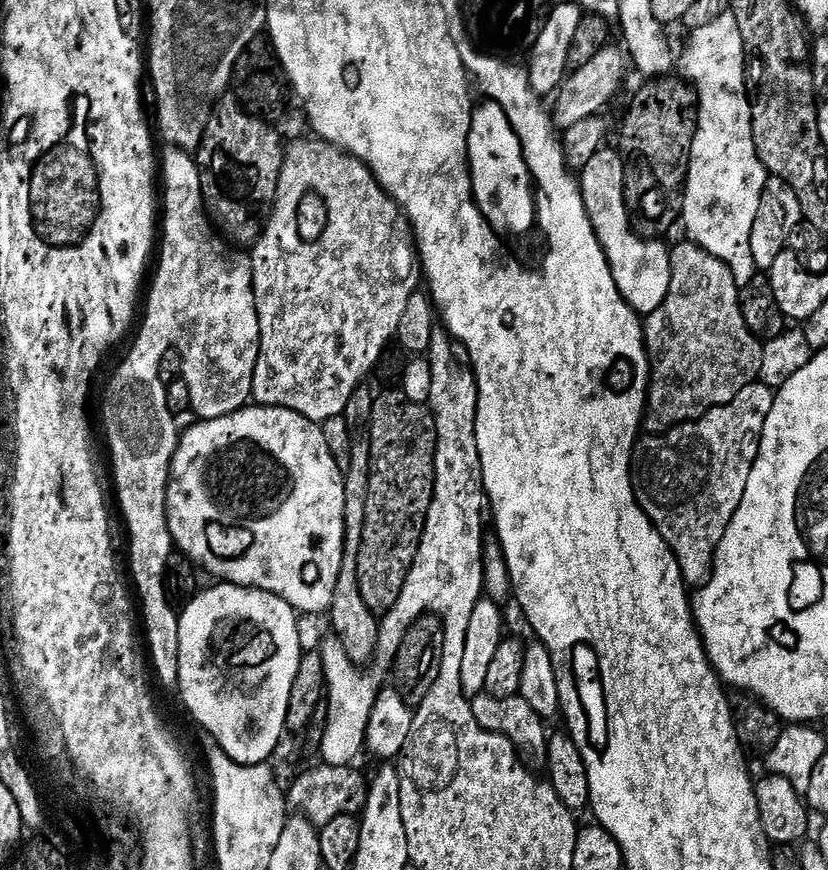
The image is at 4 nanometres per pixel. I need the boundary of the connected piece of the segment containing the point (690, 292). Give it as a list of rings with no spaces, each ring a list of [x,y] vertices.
[[[683,242],[671,249],[672,281],[670,290],[658,306],[643,321],[644,344],[648,347],[648,362],[652,366],[652,382],[648,393],[648,407],[642,425],[645,433],[653,432],[660,438],[663,432],[679,424],[691,425],[702,419],[710,410],[726,406],[746,390],[746,386],[757,383],[762,370],[764,344],[749,328],[742,307],[742,288],[736,283],[734,274],[718,258],[702,250],[697,244]]]

